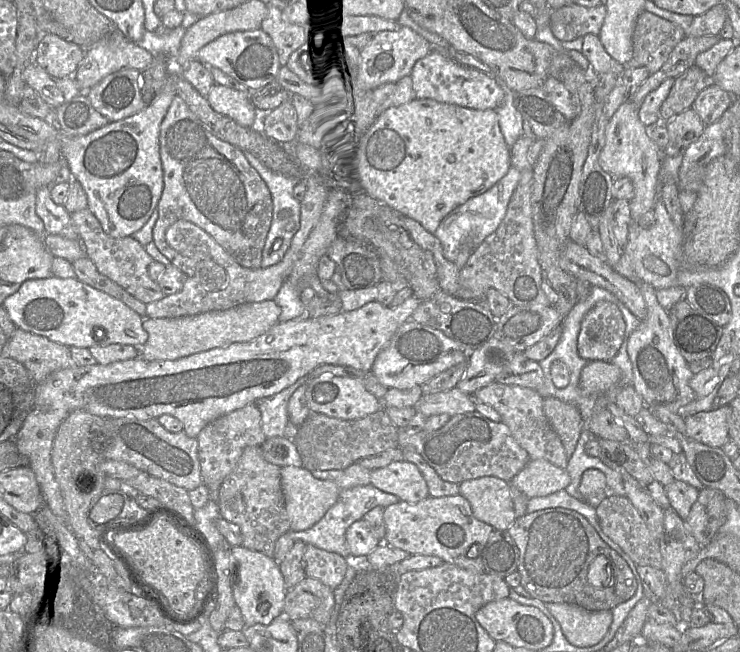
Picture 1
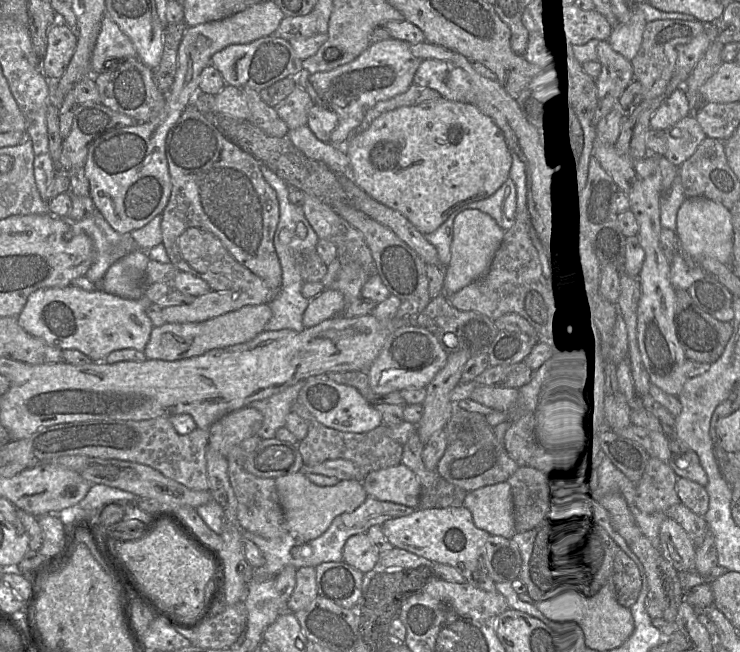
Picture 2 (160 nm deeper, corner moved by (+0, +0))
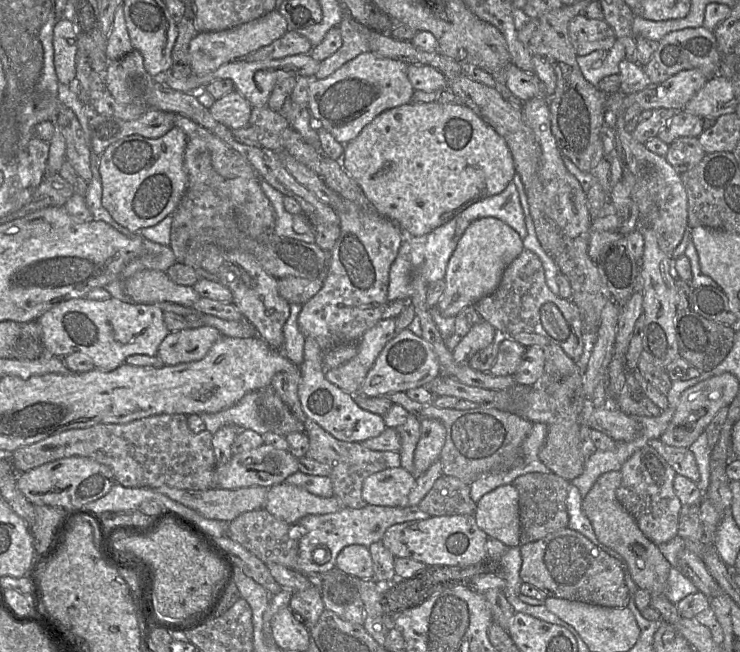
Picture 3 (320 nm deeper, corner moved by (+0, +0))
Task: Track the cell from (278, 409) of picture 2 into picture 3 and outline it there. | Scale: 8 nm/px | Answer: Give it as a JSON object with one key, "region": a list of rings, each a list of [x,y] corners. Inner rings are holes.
{"region":[[[256,391],[244,395],[235,405],[217,413],[198,414],[206,425],[206,430],[215,434],[221,427],[231,425],[238,430],[250,429],[260,435],[269,430],[261,421],[257,411],[257,399],[259,393]]]}

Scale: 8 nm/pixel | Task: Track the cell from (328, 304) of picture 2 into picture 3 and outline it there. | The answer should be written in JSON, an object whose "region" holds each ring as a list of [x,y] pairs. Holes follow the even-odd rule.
{"region":[[[305,338],[304,360],[300,365],[301,380],[298,396],[305,414],[335,438],[346,442],[363,442],[380,435],[385,429],[384,417],[362,409],[353,395],[327,380],[323,364],[323,351],[318,342]]]}

